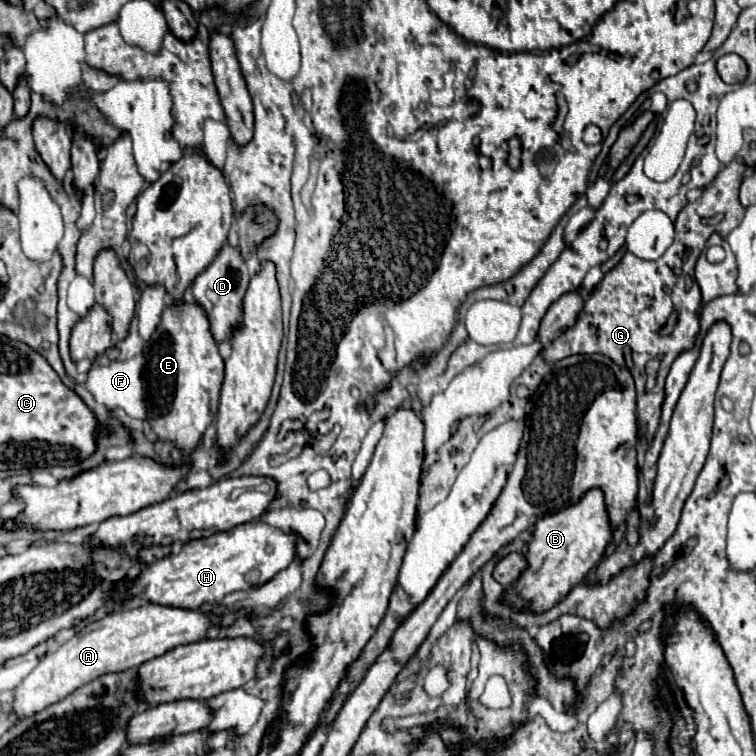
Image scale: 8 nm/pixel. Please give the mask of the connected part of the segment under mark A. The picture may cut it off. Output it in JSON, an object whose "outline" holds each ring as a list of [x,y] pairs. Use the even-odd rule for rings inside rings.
{"outline":[[[143,603],[137,607],[123,607],[117,613],[111,613],[99,621],[83,627],[71,641],[63,643],[59,649],[49,651],[39,665],[13,689],[11,711],[17,715],[17,721],[47,709],[55,701],[61,701],[77,687],[87,685],[95,677],[105,673],[121,673],[123,669],[137,669],[141,663],[165,655],[167,651],[205,639],[205,633],[211,625],[217,625],[221,617],[207,617],[203,611],[187,611],[175,607],[161,607],[153,603]]]}

